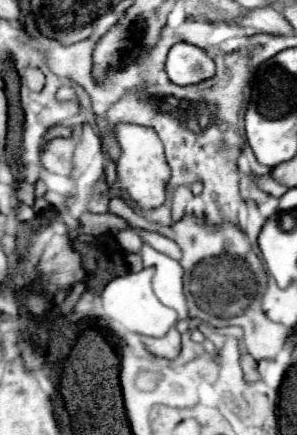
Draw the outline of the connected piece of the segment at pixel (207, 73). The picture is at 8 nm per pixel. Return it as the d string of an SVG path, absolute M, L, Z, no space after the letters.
M179 42L169 50L165 70L173 84L191 86L215 76L215 62L201 48Z

